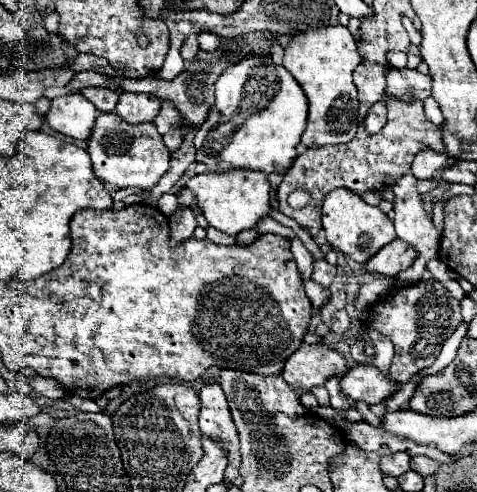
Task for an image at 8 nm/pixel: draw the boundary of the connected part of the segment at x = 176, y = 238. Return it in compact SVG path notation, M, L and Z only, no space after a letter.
M180 206L176 212L170 216L170 234L172 234L172 244L178 244L186 238L192 238L194 228L198 226L194 212L190 206Z

